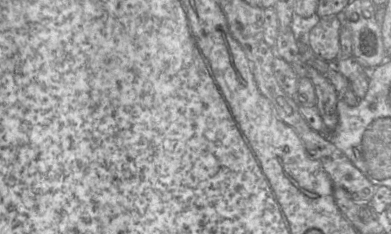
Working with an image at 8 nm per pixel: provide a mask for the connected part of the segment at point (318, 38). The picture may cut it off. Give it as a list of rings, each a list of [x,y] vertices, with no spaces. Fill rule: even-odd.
[[[336,16],[321,18],[309,32],[308,42],[313,53],[320,59],[337,61],[341,23]]]

